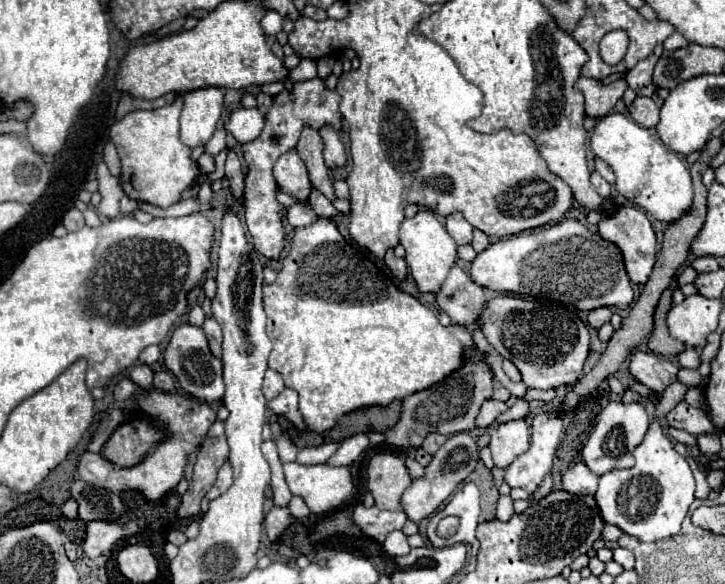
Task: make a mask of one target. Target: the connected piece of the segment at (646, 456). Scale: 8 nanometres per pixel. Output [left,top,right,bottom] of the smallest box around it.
[595,422,695,542]

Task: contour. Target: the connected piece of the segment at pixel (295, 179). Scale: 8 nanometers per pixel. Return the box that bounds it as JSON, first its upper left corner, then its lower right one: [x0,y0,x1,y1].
[273,150,311,200]

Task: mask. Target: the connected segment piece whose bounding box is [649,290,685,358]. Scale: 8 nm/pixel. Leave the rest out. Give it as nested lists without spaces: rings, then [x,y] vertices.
[[[665,290],[661,300],[659,300],[659,306],[655,310],[655,328],[653,328],[653,334],[649,338],[649,350],[653,350],[659,356],[665,356],[665,358],[673,358],[673,356],[677,356],[685,350],[685,344],[675,340],[669,334],[669,328],[667,328],[667,322],[665,322],[671,304],[673,304],[671,302],[671,292]]]

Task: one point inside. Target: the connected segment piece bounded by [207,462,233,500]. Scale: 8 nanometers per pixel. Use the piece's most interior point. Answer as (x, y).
(225, 477)

